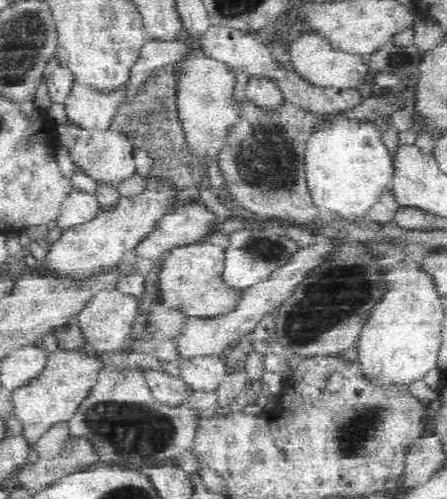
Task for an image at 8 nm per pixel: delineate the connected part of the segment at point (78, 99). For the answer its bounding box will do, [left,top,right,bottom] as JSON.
[63,79,130,130]

